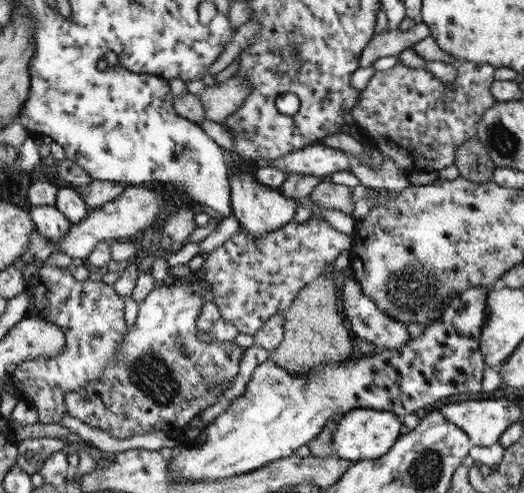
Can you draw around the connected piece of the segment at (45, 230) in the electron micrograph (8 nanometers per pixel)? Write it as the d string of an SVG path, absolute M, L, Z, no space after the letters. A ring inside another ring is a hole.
M47 204L34 206L30 214L41 233L55 245L59 245L63 237L69 233L71 222L67 219L66 213L63 213L56 206Z

